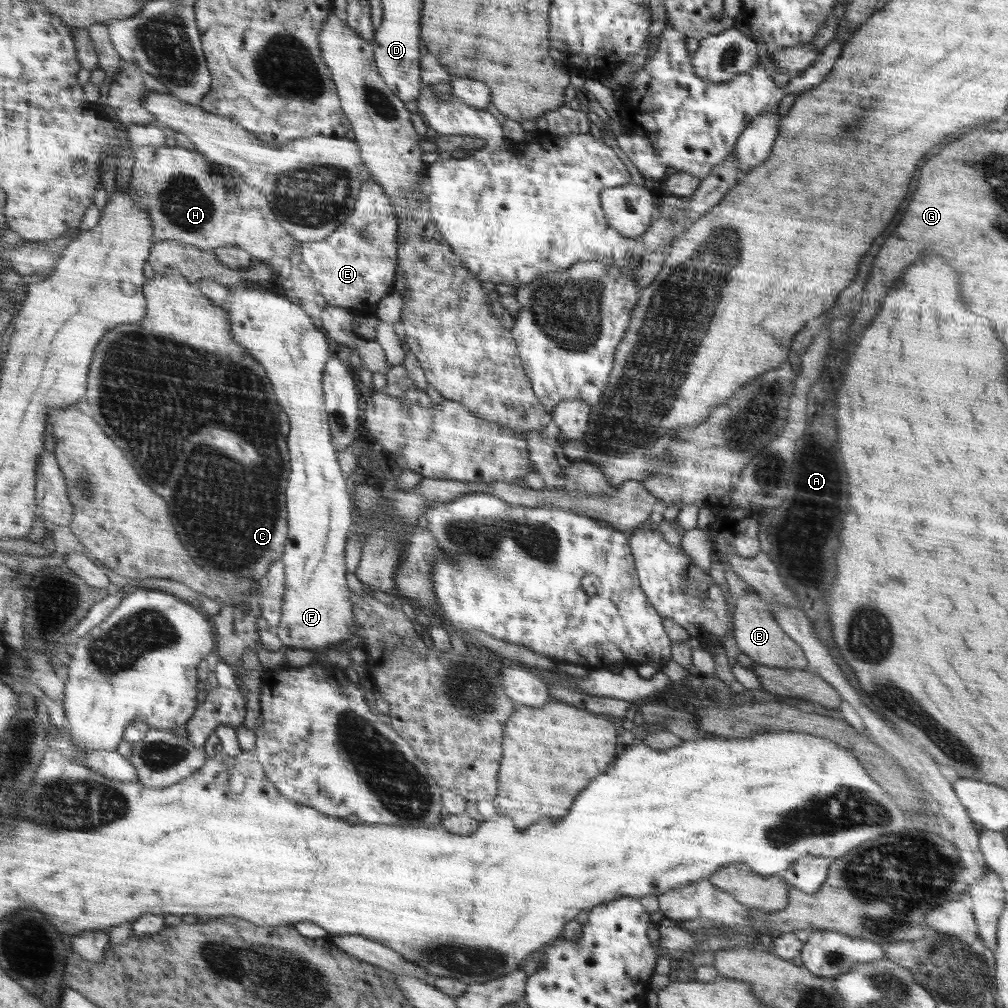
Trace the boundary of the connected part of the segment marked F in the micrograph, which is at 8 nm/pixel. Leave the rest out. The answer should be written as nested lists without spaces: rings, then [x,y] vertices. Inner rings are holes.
[[[245,282],[240,284],[234,284],[231,287],[232,294],[228,300],[226,300],[224,309],[230,313],[231,319],[231,334],[234,334],[235,342],[238,342],[240,346],[243,346],[247,353],[255,358],[262,366],[265,367],[268,377],[271,382],[275,385],[275,395],[279,399],[281,409],[287,414],[289,418],[290,425],[290,436],[288,436],[288,446],[291,449],[291,479],[288,482],[288,502],[287,502],[287,522],[288,522],[288,538],[286,543],[286,550],[281,556],[282,562],[284,563],[285,569],[285,583],[283,592],[283,602],[281,604],[281,620],[279,625],[274,628],[277,632],[278,638],[280,638],[284,649],[296,648],[296,649],[306,649],[306,650],[325,650],[329,644],[335,642],[343,642],[343,640],[352,638],[356,632],[357,628],[355,625],[355,614],[354,608],[351,604],[351,591],[346,585],[346,572],[345,567],[345,547],[348,541],[348,528],[352,524],[352,504],[350,504],[350,498],[348,498],[348,486],[344,482],[344,476],[340,474],[340,466],[336,462],[336,454],[334,454],[334,446],[332,446],[332,436],[330,436],[331,428],[328,428],[328,414],[326,414],[326,405],[323,394],[323,378],[326,370],[326,364],[330,358],[328,358],[328,340],[324,334],[320,334],[320,330],[312,324],[312,318],[302,310],[302,306],[298,304],[292,304],[287,297],[278,295],[272,292],[262,292],[262,289],[247,288]]]

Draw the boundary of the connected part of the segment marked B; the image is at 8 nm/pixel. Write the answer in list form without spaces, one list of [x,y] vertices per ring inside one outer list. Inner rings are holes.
[[[756,592],[745,593],[739,598],[734,597],[737,609],[734,616],[734,634],[739,651],[747,654],[753,662],[768,667],[782,669],[807,669],[808,658],[801,649],[800,643],[792,640],[775,621],[768,609],[767,602]]]

